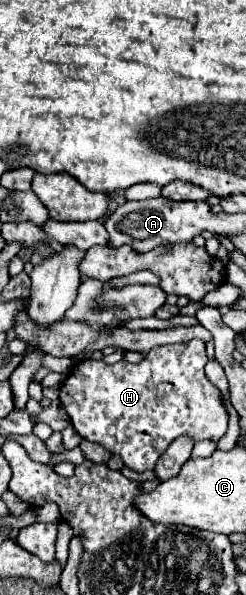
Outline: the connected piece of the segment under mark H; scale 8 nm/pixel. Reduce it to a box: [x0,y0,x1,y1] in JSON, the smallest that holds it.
[59,339,227,471]

